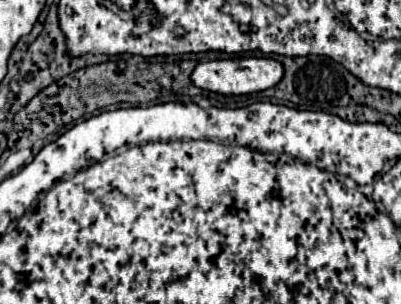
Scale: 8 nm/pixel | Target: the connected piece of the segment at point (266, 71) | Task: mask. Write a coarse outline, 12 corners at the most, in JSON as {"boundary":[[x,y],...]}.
{"boundary":[[275,58],[201,62],[191,80],[219,94],[251,94],[275,86]]}

